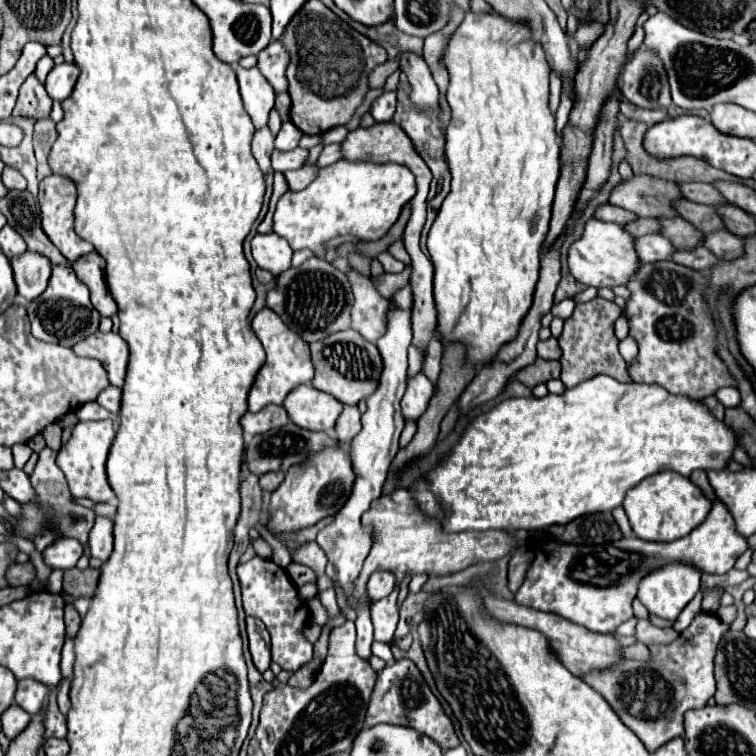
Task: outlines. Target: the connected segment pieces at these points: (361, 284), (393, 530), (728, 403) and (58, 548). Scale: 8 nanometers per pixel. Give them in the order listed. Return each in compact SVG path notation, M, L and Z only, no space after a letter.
M353 269L345 275L353 287L355 297L351 307L351 329L369 343L377 343L377 339L385 335L385 311L389 309L389 301L379 295L369 275L361 275Z
M397 489L387 497L379 497L373 501L371 509L363 515L361 521L363 525L373 527L373 547L364 561L361 575L355 581L353 602L366 594L366 582L373 571L393 571L397 581L401 581L407 571L411 575L427 573L437 577L463 571L479 561L501 559L515 549L515 537L509 531L461 531L457 535L441 531L441 523L423 515L417 499L409 489Z
M731 387L717 391L717 399L719 399L725 407L739 407L739 405L741 405L741 395L739 395L739 391L737 391L737 389L731 389Z
M61 537L55 543L51 543L45 551L43 551L43 559L49 567L53 569L73 569L75 563L79 561L79 557L85 553L85 547L71 537Z

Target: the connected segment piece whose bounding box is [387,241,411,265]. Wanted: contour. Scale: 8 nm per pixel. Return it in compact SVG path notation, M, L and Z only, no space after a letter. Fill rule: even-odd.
M395 241L389 249L387 249L395 259L399 259L399 261L403 261L405 265L409 265L411 263L411 259L409 259L409 253L405 251L405 247L403 247L403 241Z

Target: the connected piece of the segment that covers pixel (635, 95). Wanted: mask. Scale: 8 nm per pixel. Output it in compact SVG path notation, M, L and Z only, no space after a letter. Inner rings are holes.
M643 45L625 63L623 75L619 79L619 91L623 99L641 109L661 109L671 105L671 93L663 63Z

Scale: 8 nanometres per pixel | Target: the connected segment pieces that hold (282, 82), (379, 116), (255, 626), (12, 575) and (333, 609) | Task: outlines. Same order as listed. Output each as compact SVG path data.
M281 39L271 41L269 47L265 47L265 51L259 53L257 67L275 91L287 91L287 79L285 79L287 63L289 63L289 53Z
M385 91L383 95L379 95L373 105L371 105L371 115L375 117L375 121L385 123L391 121L393 113L395 113L395 105L397 105L397 91Z
M251 616L246 617L246 631L253 663L263 673L269 669L272 661L269 632L261 620Z
M13 563L7 571L7 579L9 579L9 585L11 587L17 587L17 585L31 585L31 581L35 579L35 567L33 563Z
M325 589L320 593L320 600L327 611L329 611L329 617L335 617L339 613L339 607L337 607L337 601L335 601L335 591L333 589Z

